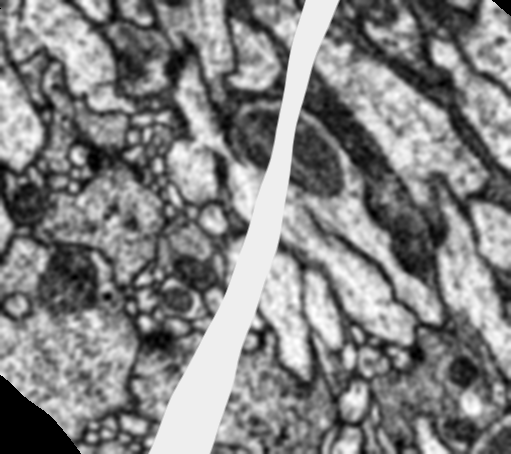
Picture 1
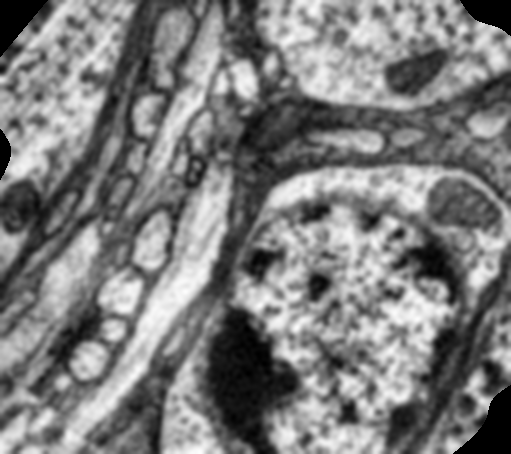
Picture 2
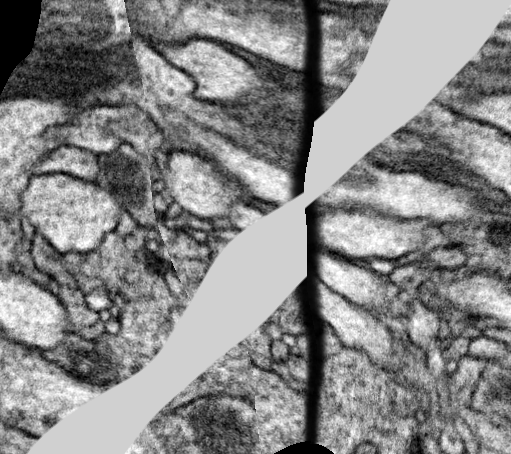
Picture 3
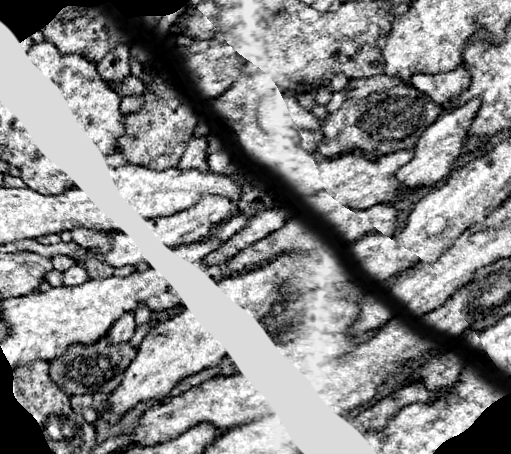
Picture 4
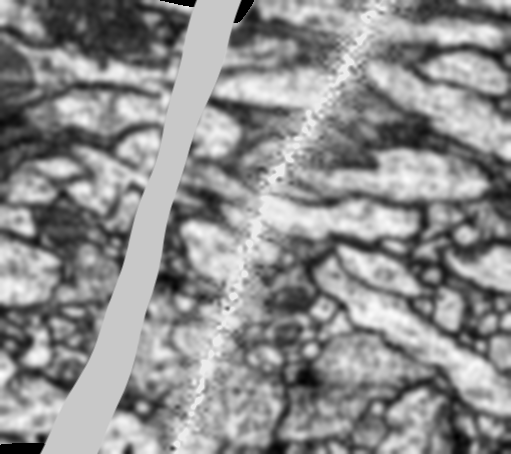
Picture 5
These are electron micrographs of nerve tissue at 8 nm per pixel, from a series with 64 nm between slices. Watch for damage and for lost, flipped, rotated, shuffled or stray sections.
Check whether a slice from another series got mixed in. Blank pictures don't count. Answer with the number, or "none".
2

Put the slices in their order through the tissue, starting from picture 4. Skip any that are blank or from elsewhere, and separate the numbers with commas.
4, 5, 3, 1

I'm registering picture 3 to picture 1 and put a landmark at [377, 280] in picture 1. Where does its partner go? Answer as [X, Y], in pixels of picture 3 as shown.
[372, 214]

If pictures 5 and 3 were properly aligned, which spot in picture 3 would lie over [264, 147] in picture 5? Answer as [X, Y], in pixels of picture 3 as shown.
[297, 107]

